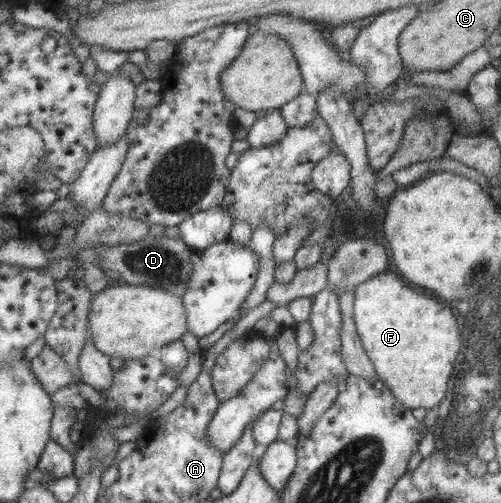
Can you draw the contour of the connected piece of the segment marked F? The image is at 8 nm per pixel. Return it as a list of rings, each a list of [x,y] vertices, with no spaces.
[[[388,270],[378,272],[354,287],[352,310],[358,340],[362,343],[378,379],[386,384],[396,400],[409,409],[432,409],[444,398],[448,378],[462,344],[458,322],[452,316],[452,310],[444,308],[442,304],[408,288],[398,274]]]

